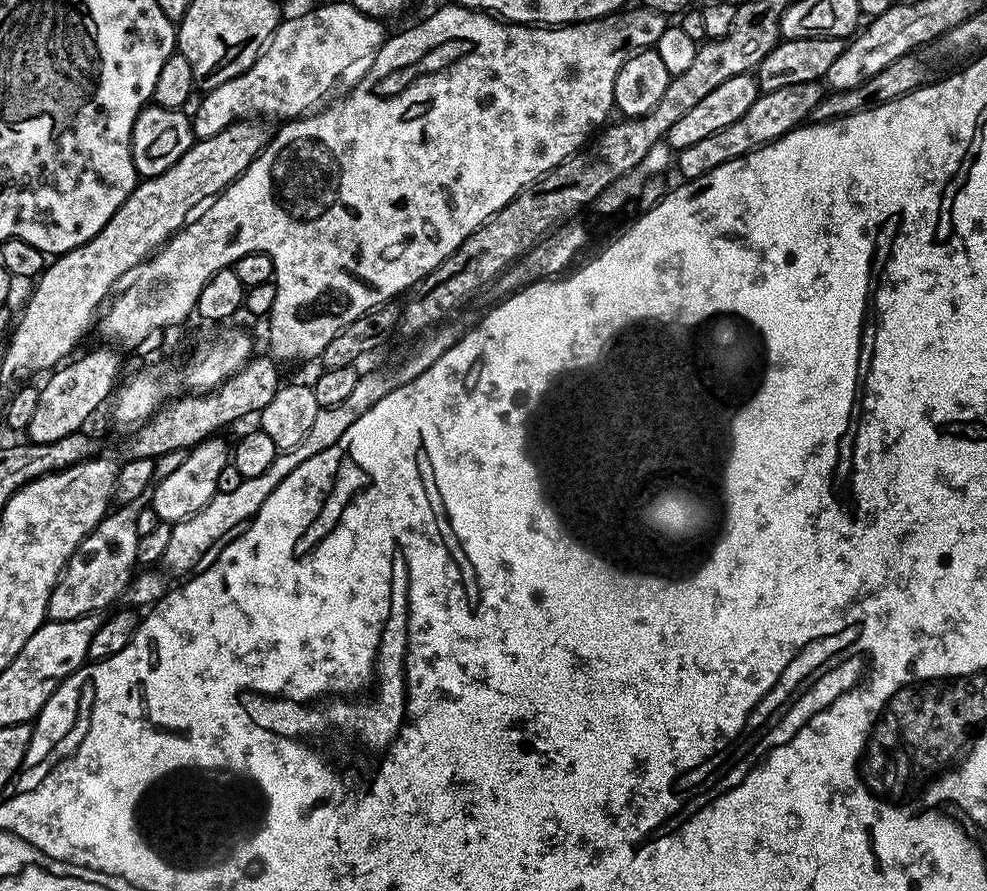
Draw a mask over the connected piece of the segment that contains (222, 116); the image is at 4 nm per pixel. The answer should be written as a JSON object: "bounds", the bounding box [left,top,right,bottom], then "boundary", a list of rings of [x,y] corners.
{"bounds":[190,2,386,140],"boundary":[[[350,2],[324,4],[313,12],[281,19],[272,39],[250,70],[203,93],[198,114],[190,118],[193,137],[196,140],[214,138],[214,134],[226,130],[226,126],[237,120],[273,116],[276,122],[287,122],[315,109],[339,76],[346,75],[355,64],[371,61],[383,46],[386,31],[380,24],[383,23],[377,17],[362,14]]]}

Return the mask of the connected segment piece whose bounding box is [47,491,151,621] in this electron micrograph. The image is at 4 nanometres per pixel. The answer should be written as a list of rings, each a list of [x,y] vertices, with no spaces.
[[[144,492],[134,501],[119,505],[100,521],[99,526],[88,535],[68,560],[61,577],[52,588],[48,599],[47,617],[56,621],[69,621],[88,613],[103,611],[115,599],[118,600],[131,580],[137,558],[137,518],[141,510],[151,505],[151,493]]]

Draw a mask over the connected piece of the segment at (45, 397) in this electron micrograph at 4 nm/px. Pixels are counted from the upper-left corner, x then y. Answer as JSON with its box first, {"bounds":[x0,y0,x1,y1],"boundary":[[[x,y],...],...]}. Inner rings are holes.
{"bounds":[26,347,120,443],"boundary":[[[104,347],[108,348],[96,348],[85,356],[77,355],[61,363],[47,377],[49,380],[41,386],[36,404],[34,400],[26,417],[27,439],[31,443],[58,442],[58,438],[66,438],[81,431],[85,427],[84,423],[103,406],[104,399],[113,395],[117,387],[116,379],[120,376],[120,356],[115,347]]]}

